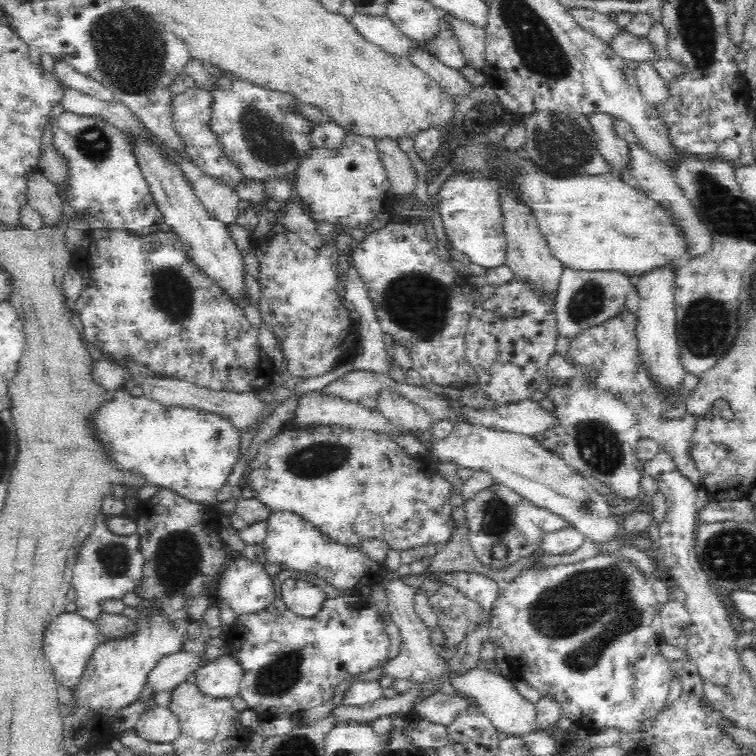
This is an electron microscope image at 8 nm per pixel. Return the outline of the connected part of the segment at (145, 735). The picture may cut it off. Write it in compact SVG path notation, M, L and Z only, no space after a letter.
M156 705L140 715L133 729L142 740L162 744L171 743L180 734L176 715L169 708Z

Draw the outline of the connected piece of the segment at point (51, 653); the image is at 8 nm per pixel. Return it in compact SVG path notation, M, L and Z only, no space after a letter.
M64 612L51 618L43 634L41 649L46 657L54 679L58 685L74 688L80 682L81 675L86 670L94 649L100 644L98 641L98 625L76 612Z

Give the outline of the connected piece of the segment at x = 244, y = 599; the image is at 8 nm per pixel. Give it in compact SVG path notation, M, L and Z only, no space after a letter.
M238 555L231 556L222 570L217 595L236 616L257 614L275 600L271 576L264 565Z

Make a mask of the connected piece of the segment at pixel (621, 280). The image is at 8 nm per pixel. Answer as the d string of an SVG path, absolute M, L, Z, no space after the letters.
M564 267L553 302L558 335L572 339L581 330L616 316L624 310L630 287L630 276L617 270L580 271Z

